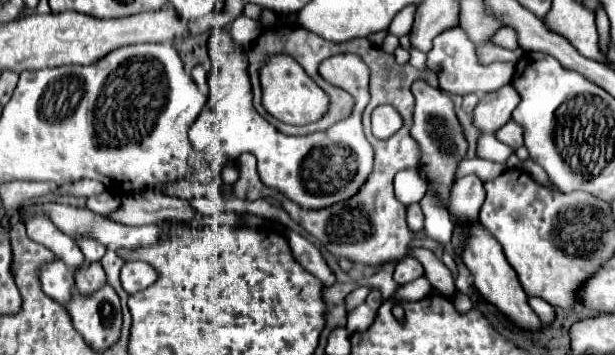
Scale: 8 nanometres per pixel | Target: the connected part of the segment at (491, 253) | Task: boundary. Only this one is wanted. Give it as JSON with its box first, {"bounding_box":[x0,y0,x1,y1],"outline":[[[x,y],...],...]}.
{"bounding_box":[461,222,541,330],"outline":[[[481,222],[469,224],[465,228],[465,232],[467,232],[467,238],[463,244],[461,260],[471,270],[473,278],[475,278],[475,288],[481,292],[481,296],[487,302],[491,302],[493,306],[497,306],[517,326],[521,326],[525,330],[539,330],[541,322],[539,322],[537,314],[531,310],[531,306],[527,304],[527,294],[523,292],[513,268],[509,268],[509,262],[505,260],[505,254],[501,252],[501,246],[497,244],[497,240],[493,240],[493,236],[489,236],[489,232],[485,232]]]}

